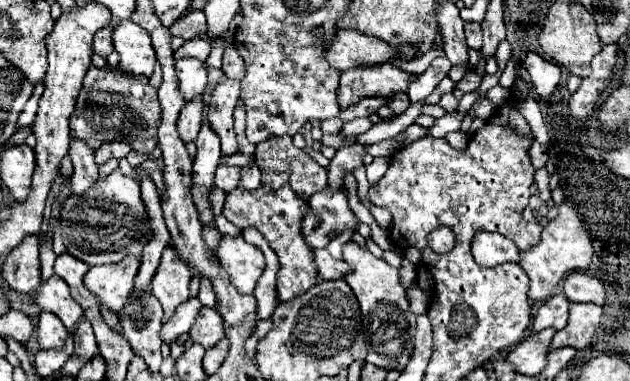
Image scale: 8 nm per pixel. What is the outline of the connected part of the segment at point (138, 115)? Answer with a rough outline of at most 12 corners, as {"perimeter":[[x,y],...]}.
{"perimeter":[[91,66],[69,120],[97,150],[157,146],[161,108],[145,76]]}

